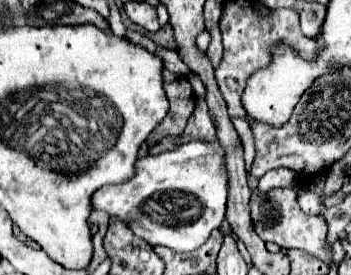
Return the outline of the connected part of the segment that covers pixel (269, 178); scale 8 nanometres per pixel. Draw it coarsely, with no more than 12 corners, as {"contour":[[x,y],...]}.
{"contour":[[286,167],[264,173],[262,193],[272,187],[294,187],[296,173]]}

